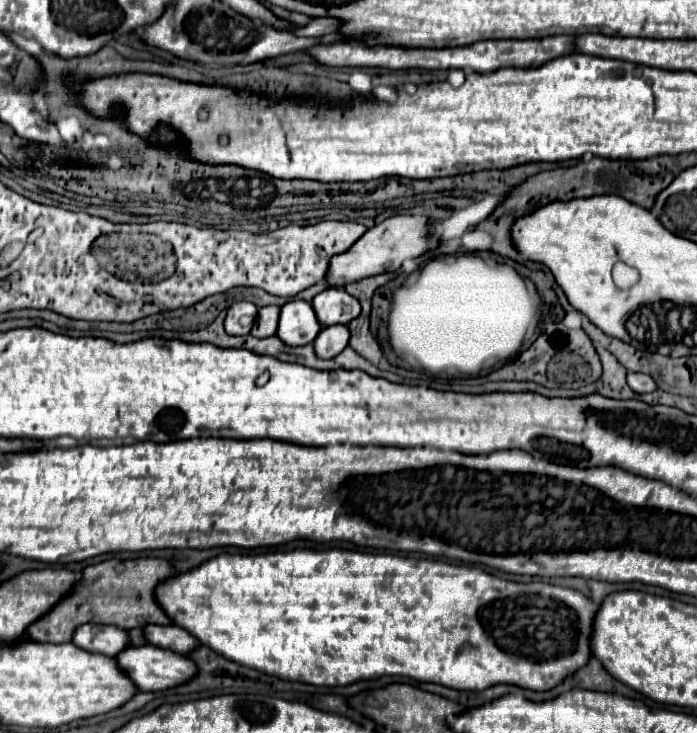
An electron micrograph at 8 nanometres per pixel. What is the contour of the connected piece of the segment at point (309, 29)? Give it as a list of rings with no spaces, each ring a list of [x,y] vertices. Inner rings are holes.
[[[312,19],[308,25],[296,29],[294,33],[298,37],[324,37],[334,31],[338,31],[338,21],[336,19]]]

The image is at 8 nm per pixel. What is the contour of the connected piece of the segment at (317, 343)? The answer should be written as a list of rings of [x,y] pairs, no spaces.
[[[330,325],[314,339],[314,351],[320,359],[336,357],[350,341],[350,329],[346,325]]]

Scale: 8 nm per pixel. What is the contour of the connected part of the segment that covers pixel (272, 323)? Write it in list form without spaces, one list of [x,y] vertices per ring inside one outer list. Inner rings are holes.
[[[278,305],[262,307],[262,309],[258,311],[258,317],[256,317],[254,327],[252,327],[250,333],[252,333],[254,337],[272,337],[272,335],[276,335],[278,317],[280,317],[280,307],[278,307]]]

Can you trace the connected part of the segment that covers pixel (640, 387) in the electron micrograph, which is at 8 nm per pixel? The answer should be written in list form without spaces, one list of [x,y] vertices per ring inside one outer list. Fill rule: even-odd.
[[[628,373],[628,385],[636,393],[652,393],[652,391],[656,391],[656,383],[652,381],[652,377],[648,377],[644,373]]]

